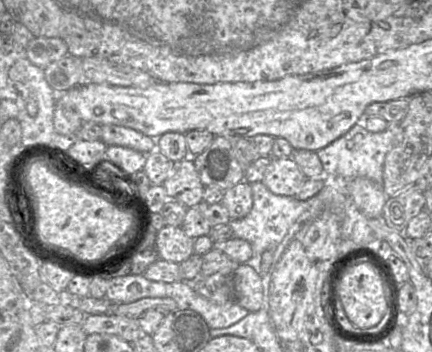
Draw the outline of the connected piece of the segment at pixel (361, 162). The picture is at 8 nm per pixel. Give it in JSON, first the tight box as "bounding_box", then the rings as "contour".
{"bounding_box":[317,99,408,186],"contour":[[[397,99],[388,102],[369,104],[362,116],[381,117],[388,122],[383,132],[371,132],[354,125],[347,133],[331,144],[317,151],[318,157],[326,172],[325,186],[346,186],[349,180],[358,177],[368,178],[382,183],[382,172],[387,153],[401,140],[401,121],[408,111],[408,99]]]}

